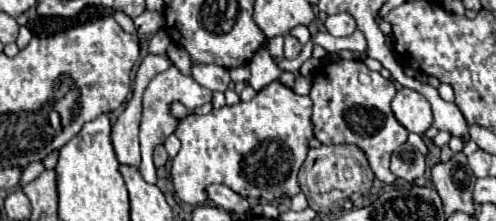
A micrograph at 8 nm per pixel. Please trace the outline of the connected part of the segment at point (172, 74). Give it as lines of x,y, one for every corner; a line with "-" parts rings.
169,67
167,71
153,77
153,81
149,83
149,87
145,89
145,95
143,95
143,117
141,117
141,131
139,131
139,139
141,139
141,165
139,165
139,169
141,169
141,175
147,183
155,183
155,179
157,179
157,173
153,167
153,149
157,145
163,145
165,139
177,127
177,117
171,113
171,105
175,101
183,103
187,109
195,109
197,105
205,105
211,101
211,91
201,87
193,77
185,77
183,73
179,73
177,67

